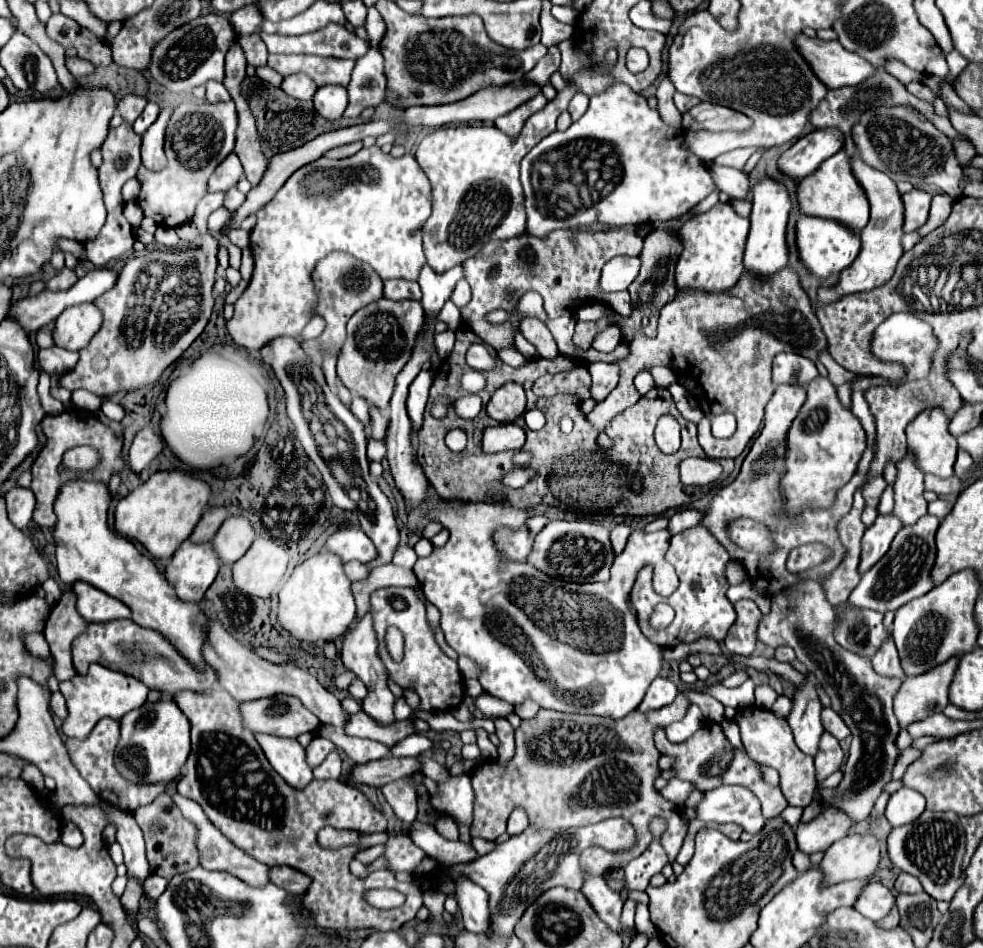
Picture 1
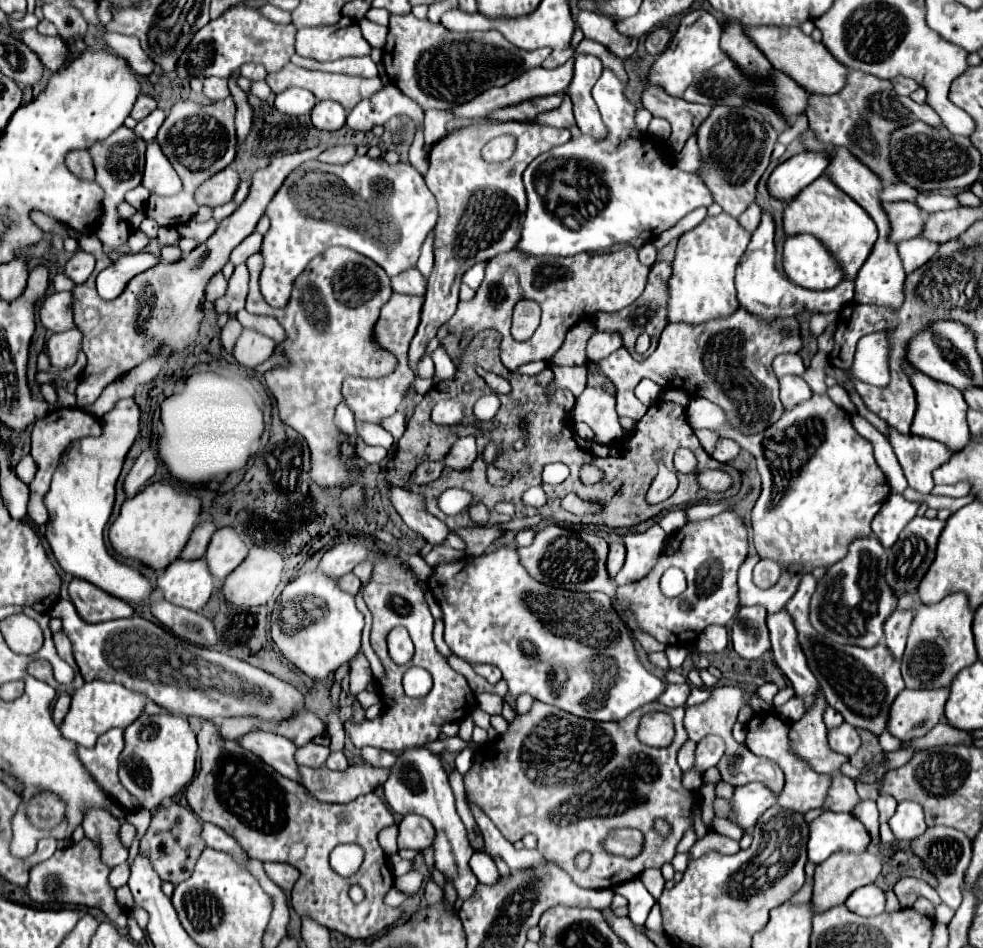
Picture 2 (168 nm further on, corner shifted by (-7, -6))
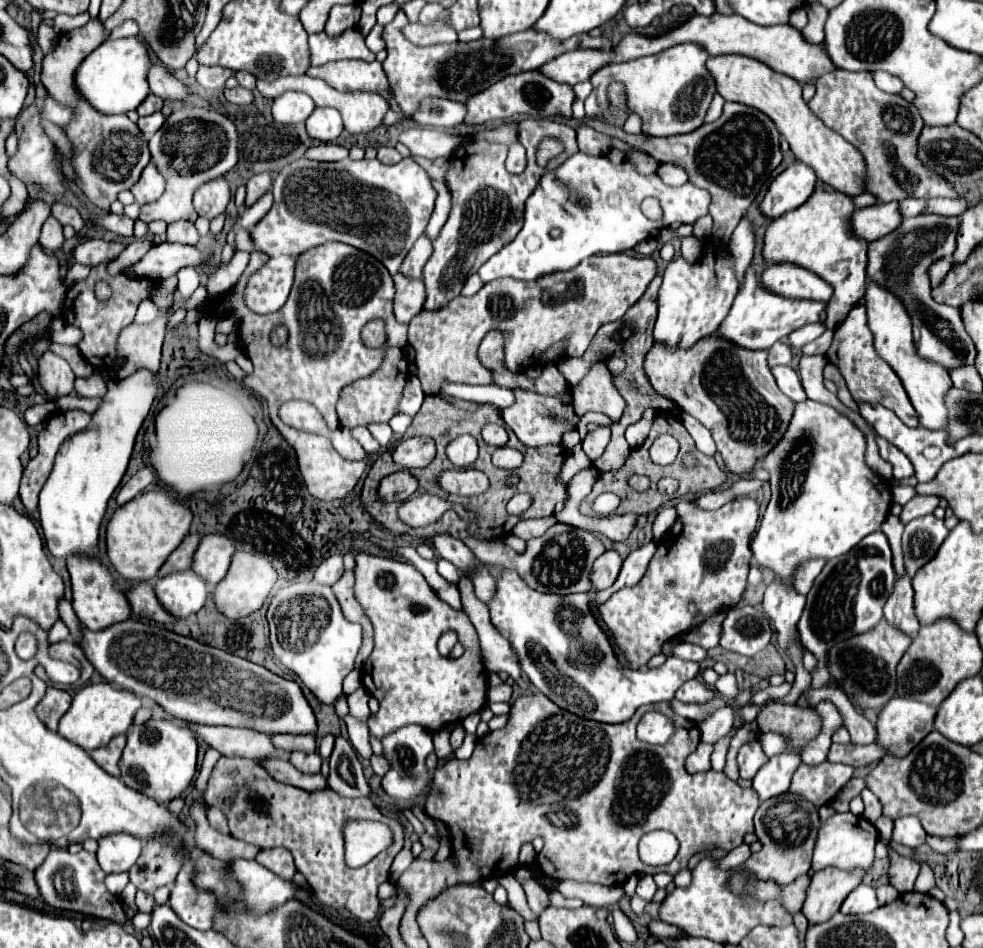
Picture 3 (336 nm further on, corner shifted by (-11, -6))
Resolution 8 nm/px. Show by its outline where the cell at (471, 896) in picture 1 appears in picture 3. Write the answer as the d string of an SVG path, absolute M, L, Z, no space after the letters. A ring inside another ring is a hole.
M407 724L407 726L393 730L391 734L385 734L381 744L383 744L383 756L391 764L391 770L383 776L383 782L381 782L385 792L397 804L403 804L403 806L409 806L409 808L413 804L421 804L421 794L427 796L431 792L431 778L429 778L427 766L425 766L425 758L433 750L431 730L425 730L419 724Z

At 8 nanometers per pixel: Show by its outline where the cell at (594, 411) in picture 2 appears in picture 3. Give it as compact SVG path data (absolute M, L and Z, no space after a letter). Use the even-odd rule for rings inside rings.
M601 426L599 430L589 432L585 436L585 440L583 440L583 452L587 454L589 462L595 462L603 454L603 450L609 444L609 438L611 438L611 430L607 426Z

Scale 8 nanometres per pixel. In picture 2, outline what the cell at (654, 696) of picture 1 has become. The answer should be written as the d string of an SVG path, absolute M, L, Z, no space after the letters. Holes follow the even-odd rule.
M667 684L667 690L657 698L657 702L661 702L667 708L677 708L677 706L685 706L685 700L691 692L689 684Z

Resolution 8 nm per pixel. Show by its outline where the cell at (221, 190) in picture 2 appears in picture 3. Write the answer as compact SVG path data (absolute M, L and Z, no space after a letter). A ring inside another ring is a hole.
M217 178L211 180L207 184L203 184L195 196L193 196L193 206L195 212L207 220L213 220L215 216L223 214L227 204L231 200L231 190L229 184L225 182L225 178Z

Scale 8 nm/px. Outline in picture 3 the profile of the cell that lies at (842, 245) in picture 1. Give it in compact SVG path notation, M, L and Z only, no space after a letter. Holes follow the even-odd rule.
M771 264L761 274L761 282L765 290L771 290L783 298L795 300L817 300L829 302L833 290L819 276L803 270L795 264Z

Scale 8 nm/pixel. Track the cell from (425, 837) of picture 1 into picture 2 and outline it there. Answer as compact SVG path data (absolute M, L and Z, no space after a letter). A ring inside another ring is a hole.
M475 852L471 856L471 870L479 878L479 882L485 882L485 884L493 884L495 878L499 878L497 866L487 852Z

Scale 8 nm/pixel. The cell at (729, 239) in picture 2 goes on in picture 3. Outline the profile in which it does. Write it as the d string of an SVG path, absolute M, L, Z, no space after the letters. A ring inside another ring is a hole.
M709 240L703 250L703 258L699 258L695 264L687 264L683 258L669 262L659 290L659 316L653 330L653 340L657 344L665 344L667 348L687 350L701 338L713 336L729 314L735 294L737 280L731 268L731 256L723 244L715 246Z

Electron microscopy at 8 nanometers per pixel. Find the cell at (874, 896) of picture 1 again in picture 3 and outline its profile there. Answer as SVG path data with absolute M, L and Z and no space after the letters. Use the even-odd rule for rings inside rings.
M857 886L843 902L841 912L843 914L867 914L873 912L875 908L879 908L875 890L871 886Z

